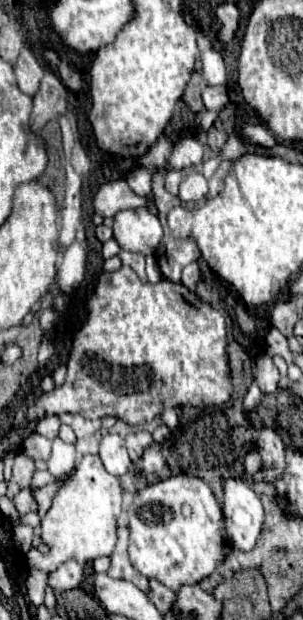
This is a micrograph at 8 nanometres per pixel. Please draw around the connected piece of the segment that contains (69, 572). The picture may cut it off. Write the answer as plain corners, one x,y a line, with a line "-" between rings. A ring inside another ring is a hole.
74,559
62,563
56,571
48,573
48,583
50,583
58,593
78,587
78,585
82,583
82,579
84,579
84,567
82,567
78,561
74,561

